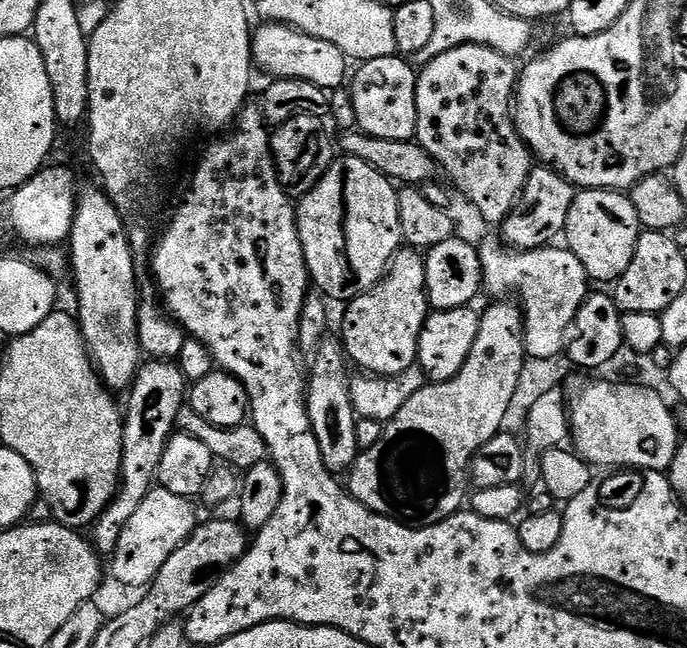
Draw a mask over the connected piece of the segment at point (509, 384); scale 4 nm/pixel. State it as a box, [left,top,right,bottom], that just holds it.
[346,302,526,528]

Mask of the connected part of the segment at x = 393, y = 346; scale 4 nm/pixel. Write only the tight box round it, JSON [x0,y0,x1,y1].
[342,247,430,377]

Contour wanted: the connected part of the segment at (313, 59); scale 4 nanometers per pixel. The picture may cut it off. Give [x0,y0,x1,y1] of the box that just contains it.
[252,23,350,90]

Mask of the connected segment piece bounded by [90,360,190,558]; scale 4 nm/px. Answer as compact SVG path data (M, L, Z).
M152 360L145 363L140 371L136 373L135 380L132 381L128 396L128 408L123 413L124 418L124 454L123 462L120 463L120 487L117 489L115 496L112 497L111 503L108 504L108 509L96 519L96 523L91 525L90 535L91 543L94 545L101 557L108 558L113 555L118 546L119 538L122 536L122 530L130 518L133 517L137 510L146 498L154 485L157 483L160 474L160 463L162 456L168 446L168 441L172 439L177 431L178 425L182 420L182 413L186 408L186 397L190 392L189 381L185 379L181 365L176 362L167 360Z

